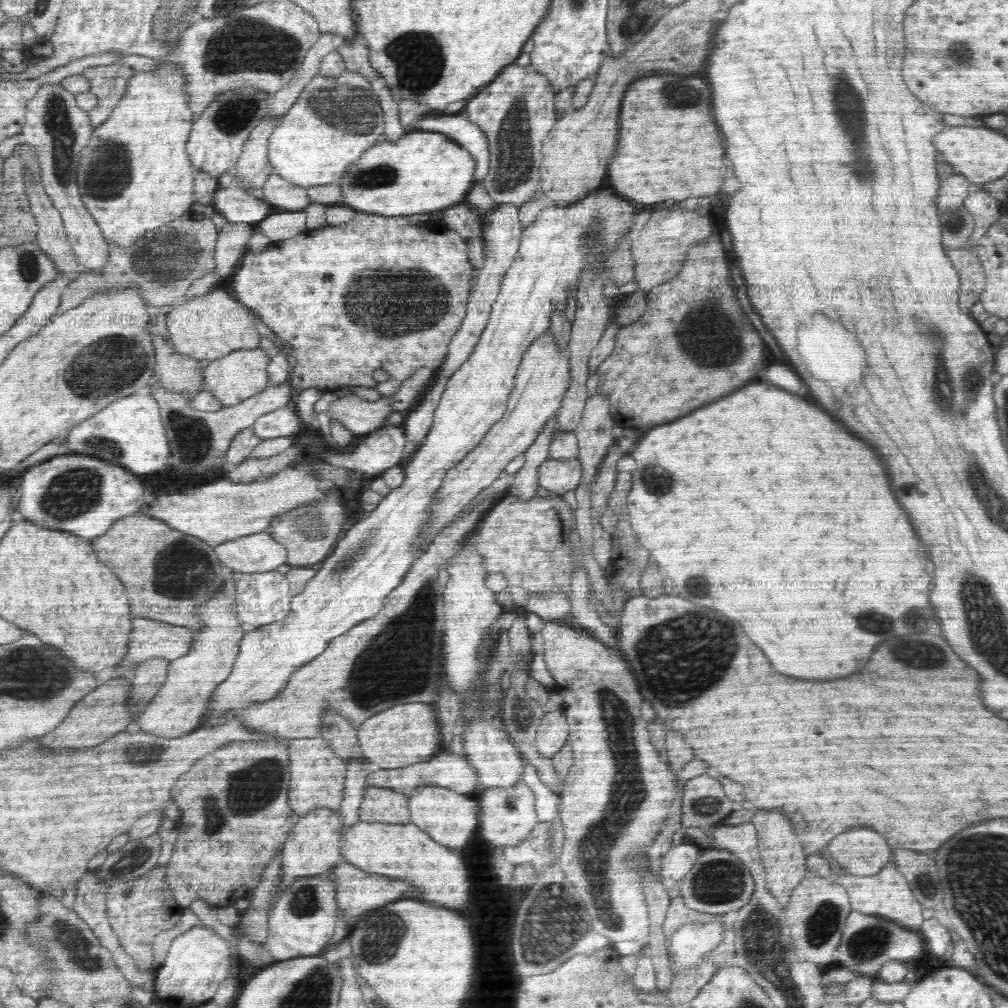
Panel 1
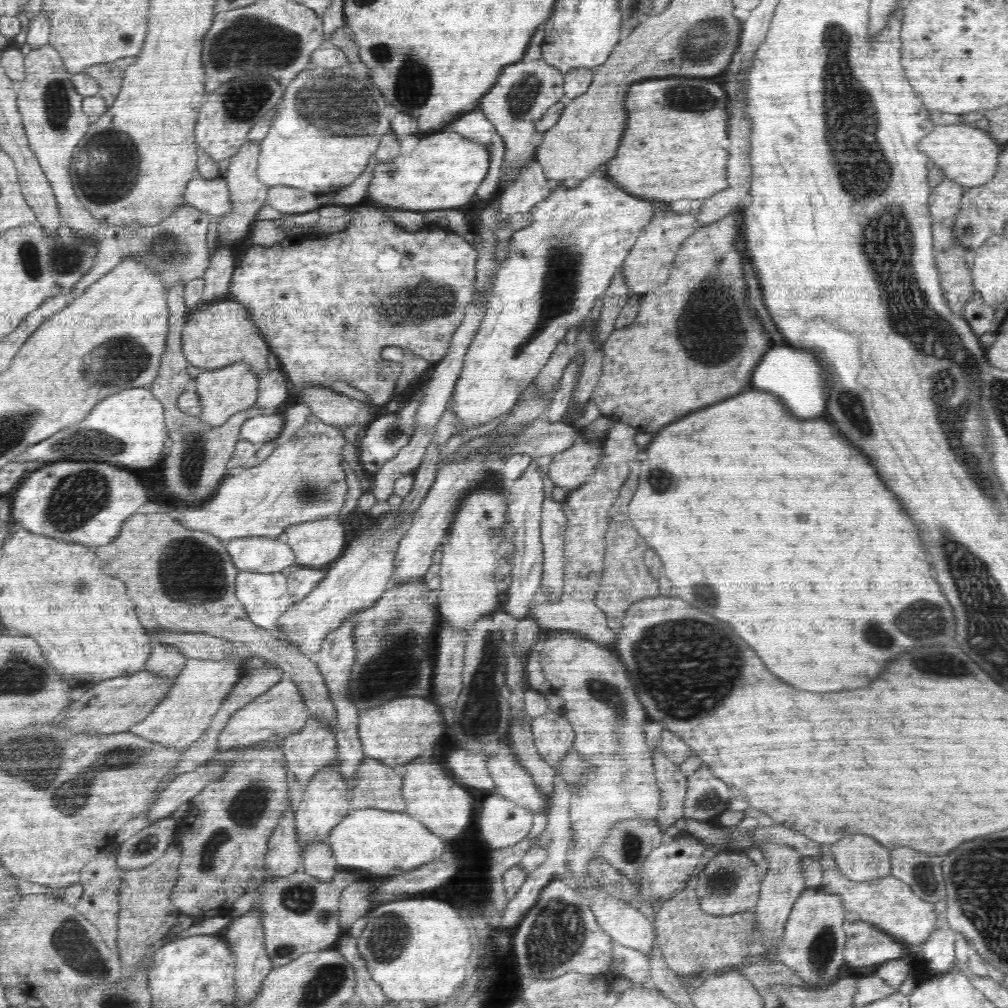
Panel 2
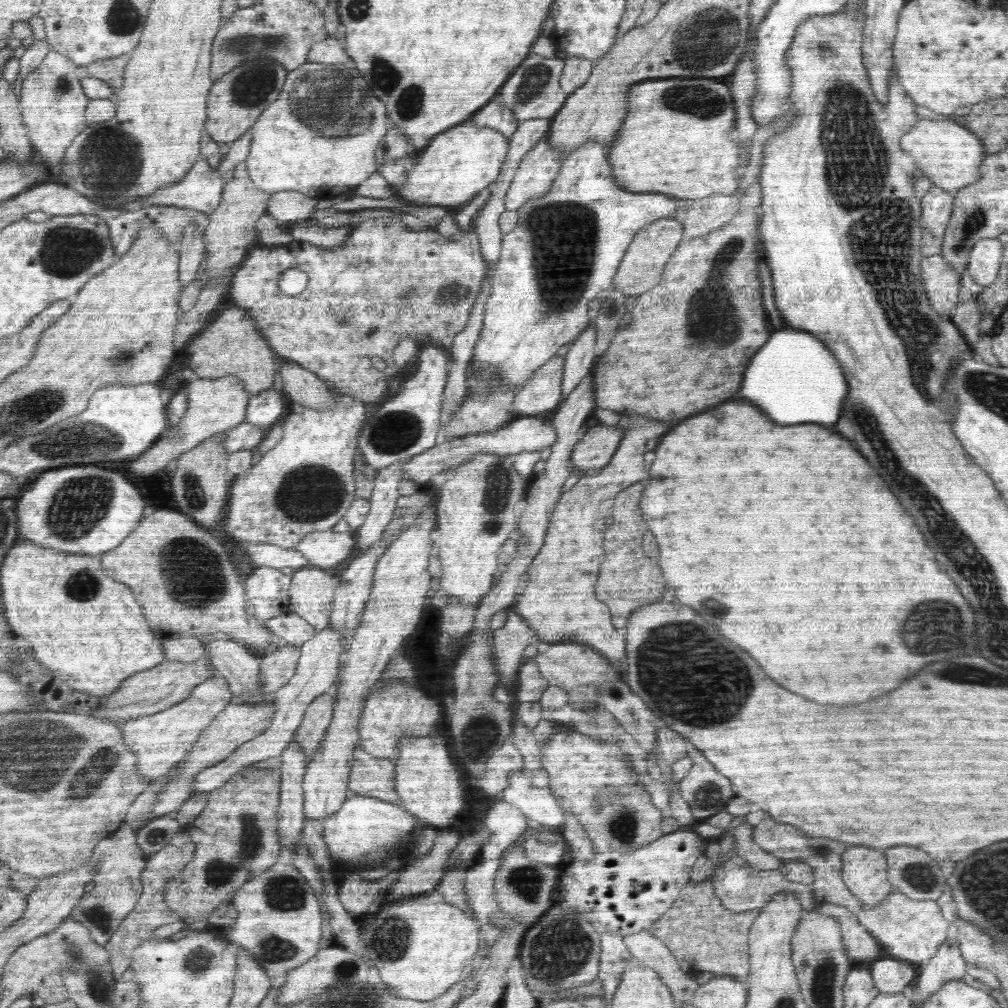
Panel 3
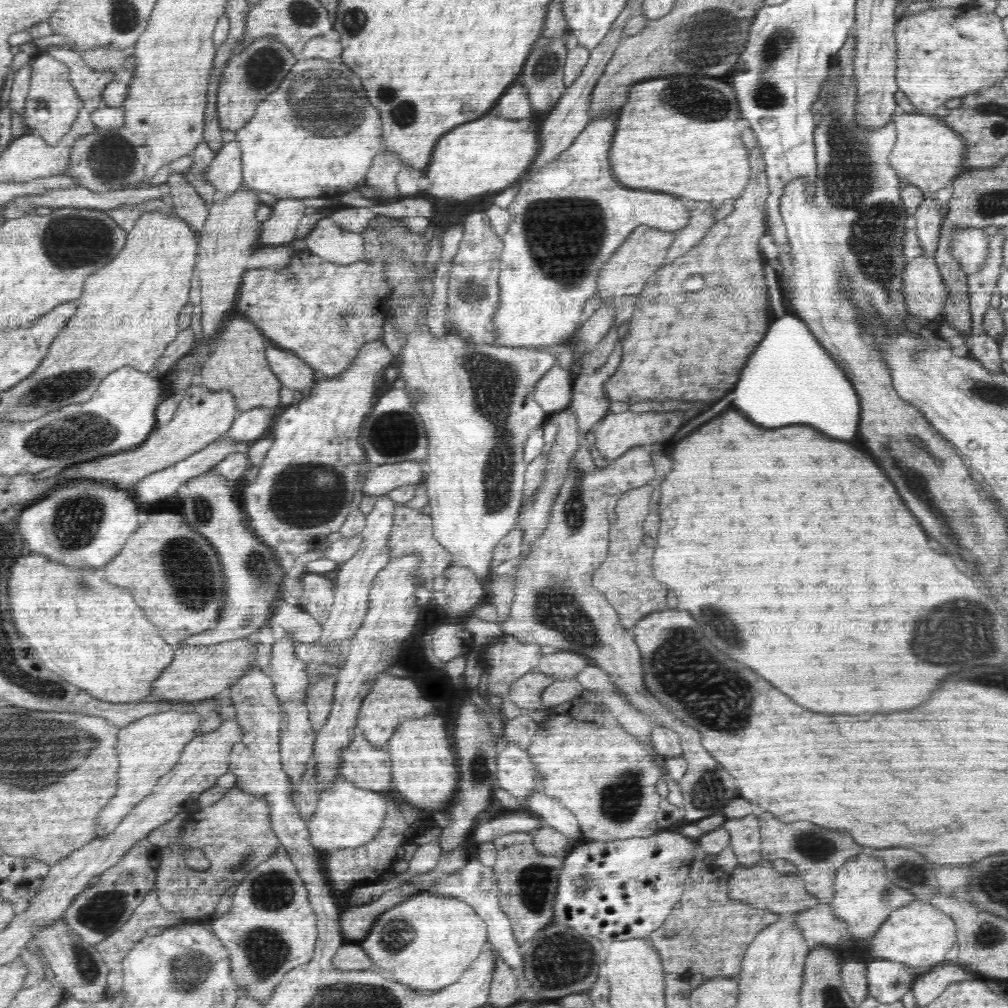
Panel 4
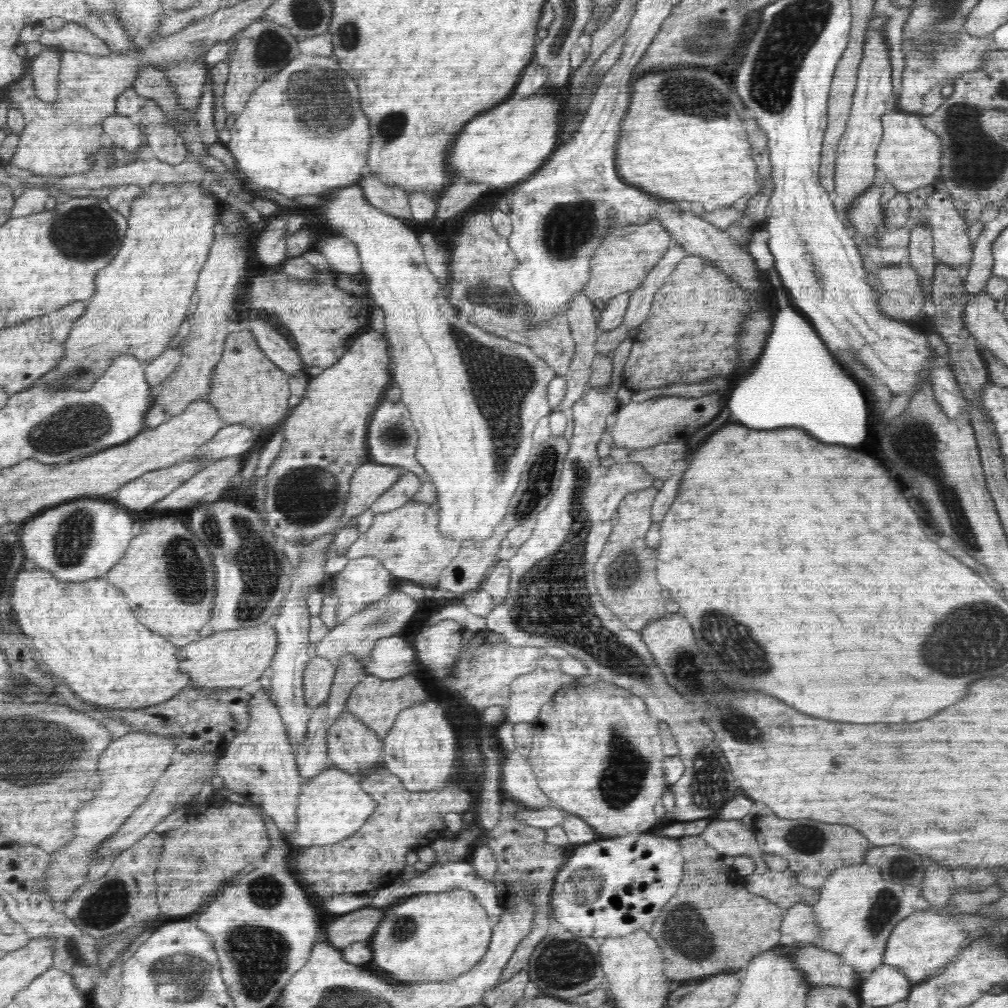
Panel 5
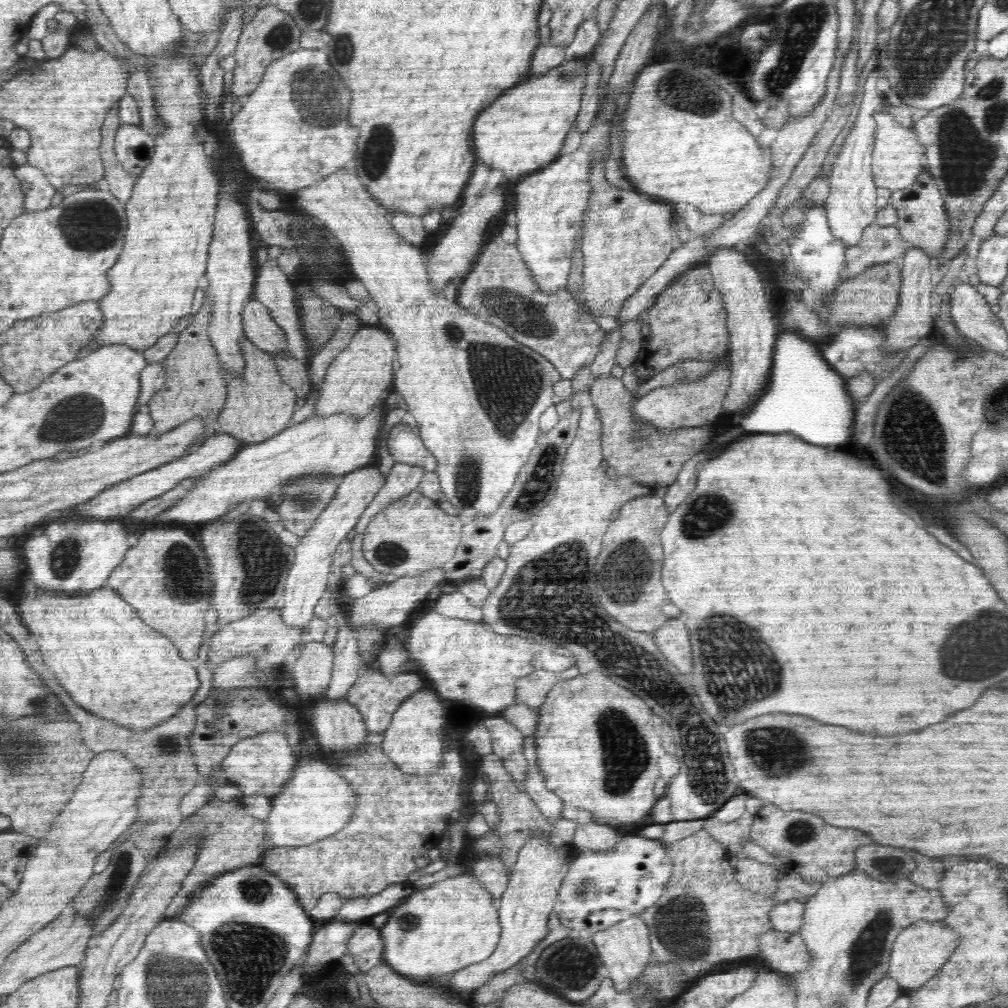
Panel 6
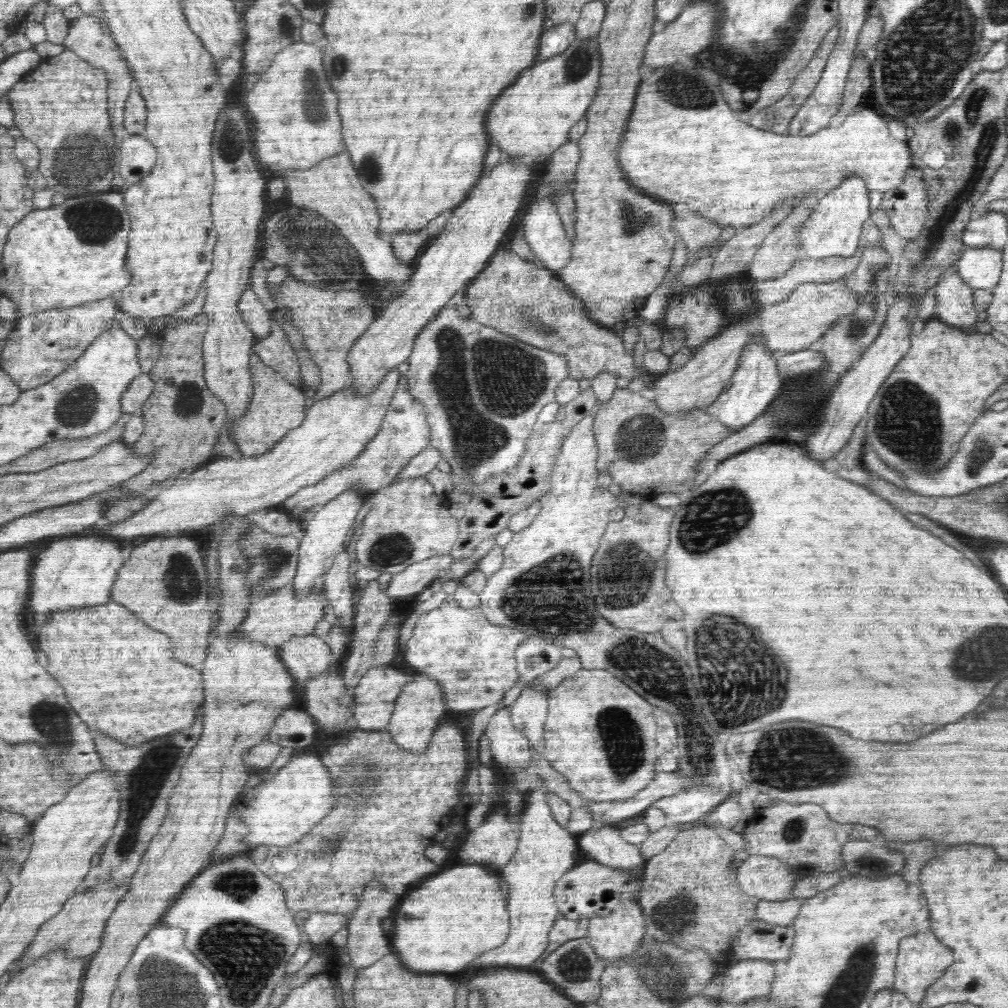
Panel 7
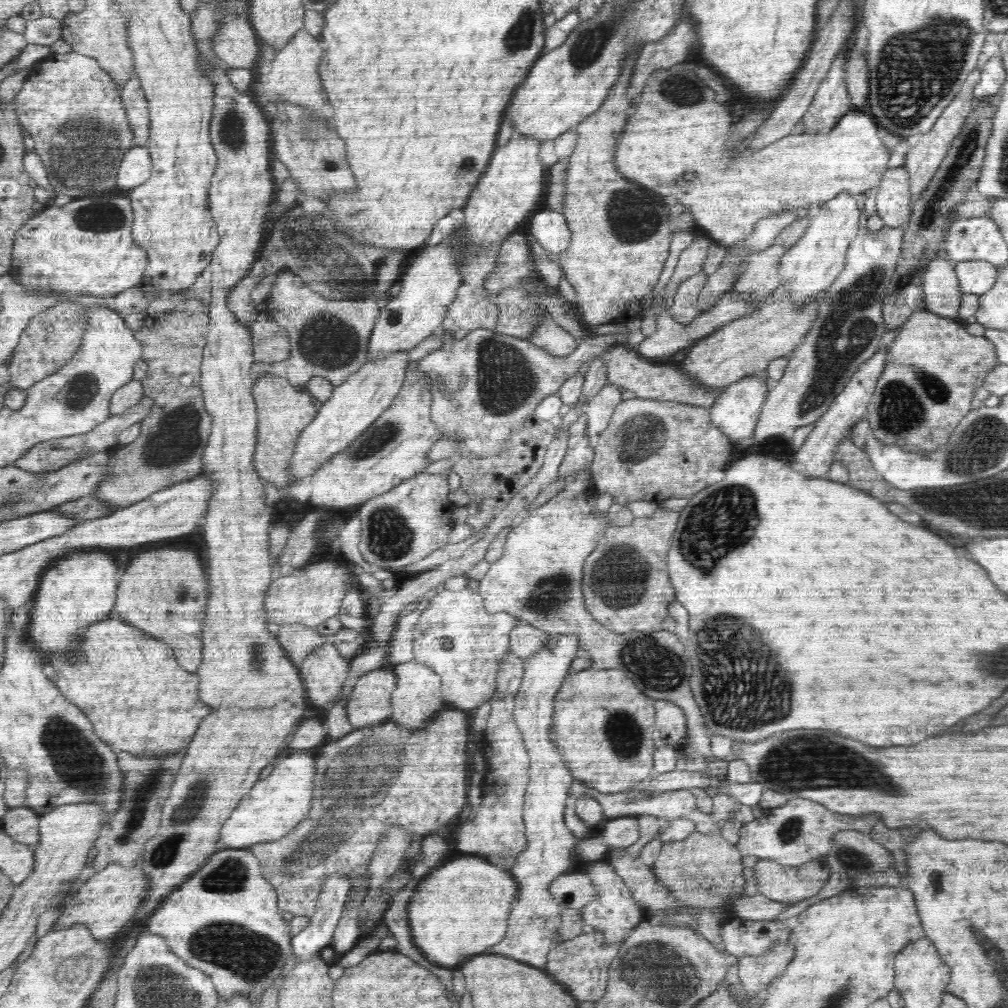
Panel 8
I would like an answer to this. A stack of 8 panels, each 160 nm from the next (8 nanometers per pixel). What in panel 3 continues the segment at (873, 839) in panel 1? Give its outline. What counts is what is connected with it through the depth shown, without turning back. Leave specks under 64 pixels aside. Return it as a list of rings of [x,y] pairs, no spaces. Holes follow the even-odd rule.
[[[855,844],[846,847],[841,854],[841,878],[865,910],[878,906],[878,902],[895,891],[889,882],[886,855],[880,850]]]

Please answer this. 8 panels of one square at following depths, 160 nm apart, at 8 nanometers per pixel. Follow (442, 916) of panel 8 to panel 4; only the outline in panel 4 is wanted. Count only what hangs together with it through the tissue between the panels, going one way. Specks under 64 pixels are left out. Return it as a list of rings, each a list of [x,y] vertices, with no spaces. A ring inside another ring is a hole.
[[[419,892],[406,902],[380,914],[375,918],[368,936],[358,943],[374,960],[376,968],[384,968],[382,971],[388,972],[396,982],[410,986],[412,990],[420,990],[424,994],[432,994],[440,988],[458,982],[462,972],[480,956],[484,944],[486,944],[486,924],[476,916],[476,912],[468,904],[456,898],[436,896],[427,892],[426,894]]]

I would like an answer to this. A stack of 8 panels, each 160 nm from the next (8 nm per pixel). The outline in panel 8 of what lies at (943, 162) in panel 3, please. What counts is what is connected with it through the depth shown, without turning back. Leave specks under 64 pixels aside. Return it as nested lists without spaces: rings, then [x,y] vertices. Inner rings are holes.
[[[684,61],[667,69],[656,69],[650,75],[650,78],[648,78],[641,90],[640,96],[638,96],[638,99],[632,106],[633,113],[629,116],[630,120],[627,119],[622,138],[619,138],[617,141],[614,158],[615,165],[618,166],[618,172],[622,172],[628,180],[634,180],[634,182],[638,182],[638,184],[642,184],[642,186],[646,186],[646,188],[652,188],[652,190],[656,190],[656,192],[662,196],[676,196],[676,198],[680,200],[681,205],[685,205],[689,208],[688,212],[692,213],[697,226],[706,232],[706,234],[712,238],[713,242],[728,249],[734,246],[734,244],[738,244],[738,242],[744,241],[748,234],[750,234],[752,228],[756,226],[756,223],[767,216],[778,214],[782,212],[782,210],[792,209],[798,209],[803,213],[806,209],[810,208],[812,204],[821,205],[835,196],[838,196],[841,192],[847,192],[855,196],[870,191],[872,188],[877,189],[880,183],[882,183],[883,177],[885,176],[884,172],[889,169],[888,164],[892,162],[890,152],[893,152],[893,150],[888,150],[888,147],[884,146],[882,140],[876,136],[878,126],[876,126],[874,118],[872,118],[870,114],[864,114],[864,112],[858,110],[852,110],[850,114],[841,116],[839,118],[840,122],[838,122],[828,134],[786,136],[786,138],[780,138],[778,142],[772,142],[770,146],[764,146],[764,148],[760,148],[760,150],[756,150],[756,152],[750,152],[748,148],[744,148],[744,150],[736,150],[736,148],[732,150],[732,148],[730,148],[730,150],[728,150],[726,146],[728,146],[728,140],[730,140],[732,116],[730,116],[730,112],[726,112],[726,108],[724,108],[722,104],[716,102],[716,92],[710,90],[710,88],[696,76],[696,72],[690,68],[690,64],[691,63]],[[678,182],[684,182],[682,188],[686,188],[686,194],[668,194],[668,192],[666,192],[666,186],[678,186]]]

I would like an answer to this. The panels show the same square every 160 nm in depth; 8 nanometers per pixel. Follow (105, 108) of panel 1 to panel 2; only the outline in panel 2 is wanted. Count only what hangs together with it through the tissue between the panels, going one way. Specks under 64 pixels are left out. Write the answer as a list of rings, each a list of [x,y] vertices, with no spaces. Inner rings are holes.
[[[138,55],[129,56],[112,61],[111,63],[102,63],[86,67],[83,72],[88,76],[94,77],[100,81],[101,89],[99,95],[105,100],[109,107],[114,104],[115,98],[118,98],[124,72],[129,66],[136,62]]]

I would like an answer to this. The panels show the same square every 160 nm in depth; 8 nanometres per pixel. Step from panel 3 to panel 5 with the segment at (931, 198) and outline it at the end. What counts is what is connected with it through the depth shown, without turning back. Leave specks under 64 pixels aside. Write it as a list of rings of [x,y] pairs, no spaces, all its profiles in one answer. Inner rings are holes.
[[[920,223],[911,228],[909,255],[912,267],[920,277],[920,285],[926,291],[926,301],[930,300],[930,285],[938,261],[934,256],[934,239],[928,223]]]

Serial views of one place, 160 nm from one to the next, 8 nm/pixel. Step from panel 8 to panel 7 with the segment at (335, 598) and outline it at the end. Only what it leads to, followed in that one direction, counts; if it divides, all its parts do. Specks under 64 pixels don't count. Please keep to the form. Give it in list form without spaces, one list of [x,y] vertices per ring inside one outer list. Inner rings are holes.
[[[318,585],[310,592],[310,596],[300,598],[300,600],[295,597],[292,586],[282,586],[282,588],[278,588],[278,590],[270,592],[270,594],[266,594],[262,600],[249,604],[245,621],[241,622],[241,625],[237,628],[233,638],[235,638],[235,640],[255,640],[266,646],[276,646],[276,648],[280,649],[282,644],[288,642],[292,636],[306,636],[308,634],[313,634],[316,623],[319,620],[324,619],[323,614],[325,610],[323,608],[326,605],[329,605],[329,600],[325,597],[323,589]]]

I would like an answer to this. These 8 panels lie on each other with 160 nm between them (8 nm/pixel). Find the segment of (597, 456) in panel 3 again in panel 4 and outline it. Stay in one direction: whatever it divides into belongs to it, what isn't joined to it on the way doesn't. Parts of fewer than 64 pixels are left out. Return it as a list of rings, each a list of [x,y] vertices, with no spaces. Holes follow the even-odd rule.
[[[629,410],[622,412],[621,414],[608,413],[607,416],[596,426],[594,426],[594,434],[596,442],[594,442],[594,448],[596,452],[600,454],[600,457],[604,457],[609,462],[614,461],[622,457],[622,454],[626,453],[626,450],[633,449],[634,446],[647,446],[654,445],[666,446],[666,442],[672,438],[677,432],[678,428],[686,422],[684,414],[656,414],[652,412],[644,412],[641,414],[632,414]]]

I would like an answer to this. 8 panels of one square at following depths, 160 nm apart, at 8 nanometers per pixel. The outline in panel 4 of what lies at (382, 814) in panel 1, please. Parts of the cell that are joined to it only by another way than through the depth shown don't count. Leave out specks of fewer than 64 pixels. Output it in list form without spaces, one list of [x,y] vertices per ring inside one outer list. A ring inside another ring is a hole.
[[[357,731],[354,740],[340,754],[340,775],[354,786],[374,792],[393,790],[391,756],[384,747],[372,746]]]

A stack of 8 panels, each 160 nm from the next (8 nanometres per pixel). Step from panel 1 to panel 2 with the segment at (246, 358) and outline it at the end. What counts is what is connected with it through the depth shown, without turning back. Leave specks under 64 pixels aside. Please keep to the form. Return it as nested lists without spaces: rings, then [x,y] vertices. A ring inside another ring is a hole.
[[[233,362],[214,370],[202,370],[194,379],[197,383],[197,394],[203,406],[199,418],[208,425],[220,426],[234,414],[248,410],[256,405],[258,399],[259,377],[244,362]]]

